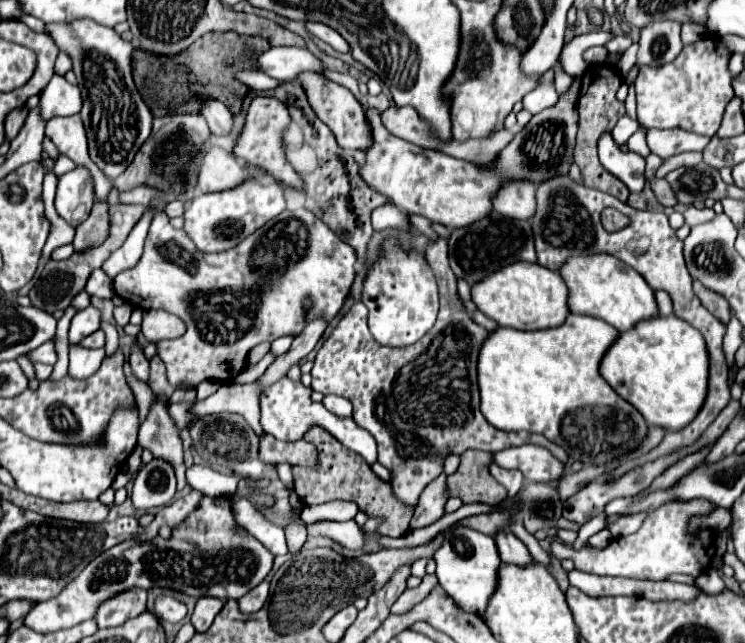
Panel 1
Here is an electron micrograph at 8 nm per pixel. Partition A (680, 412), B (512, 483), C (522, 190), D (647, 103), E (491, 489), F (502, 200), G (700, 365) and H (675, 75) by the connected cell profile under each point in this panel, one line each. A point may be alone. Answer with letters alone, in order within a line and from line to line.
A G
B
C F
D H
E

